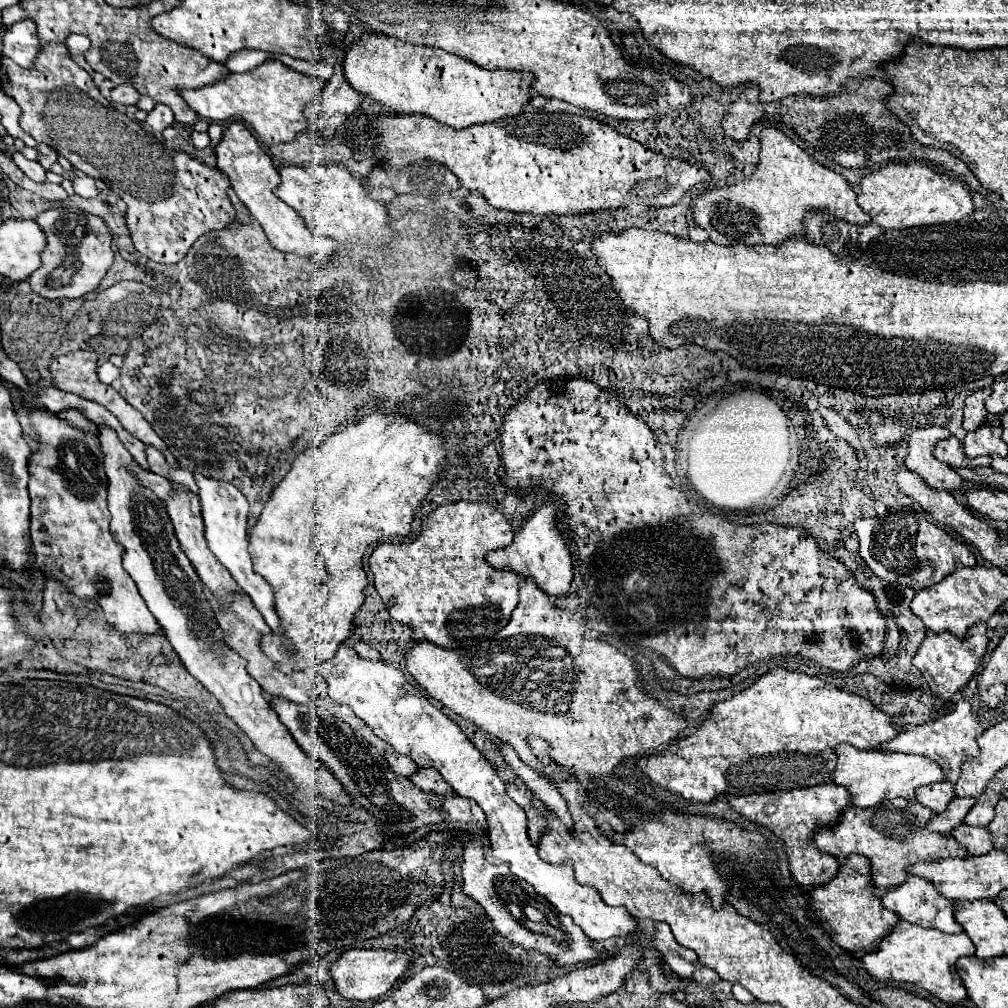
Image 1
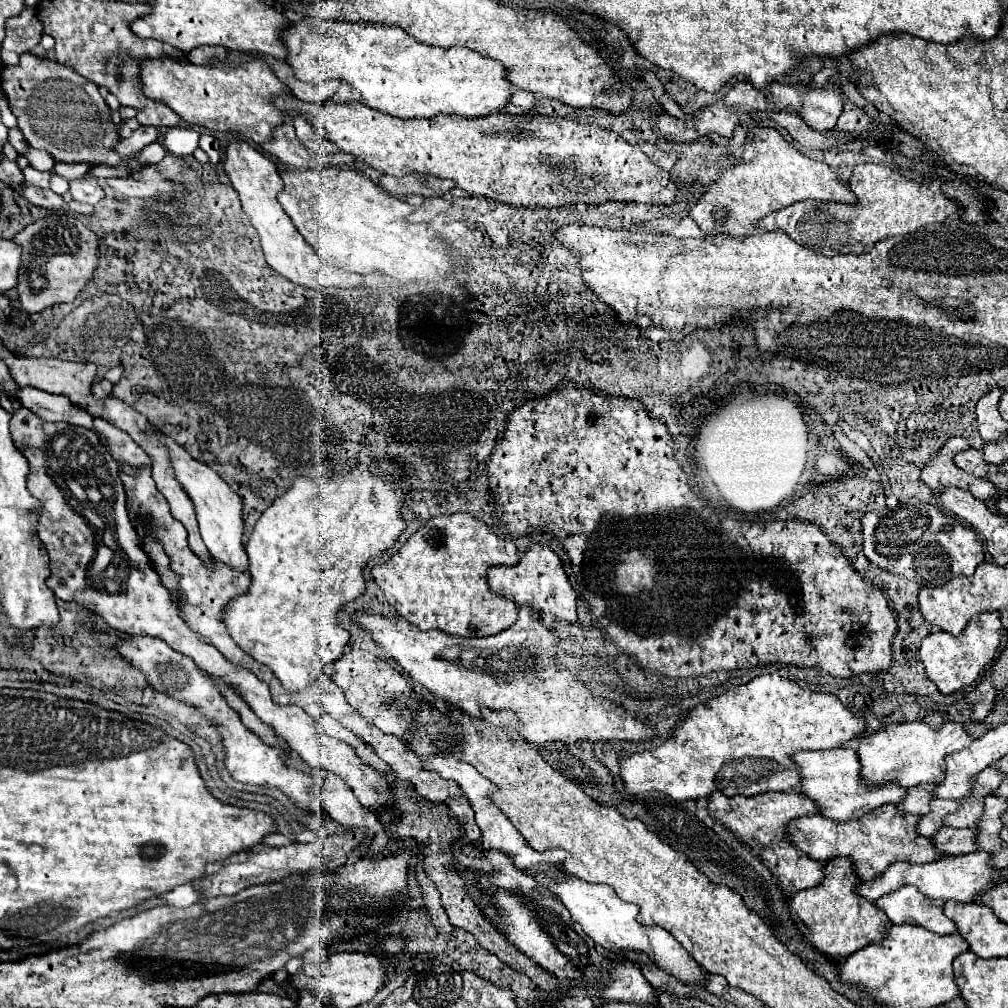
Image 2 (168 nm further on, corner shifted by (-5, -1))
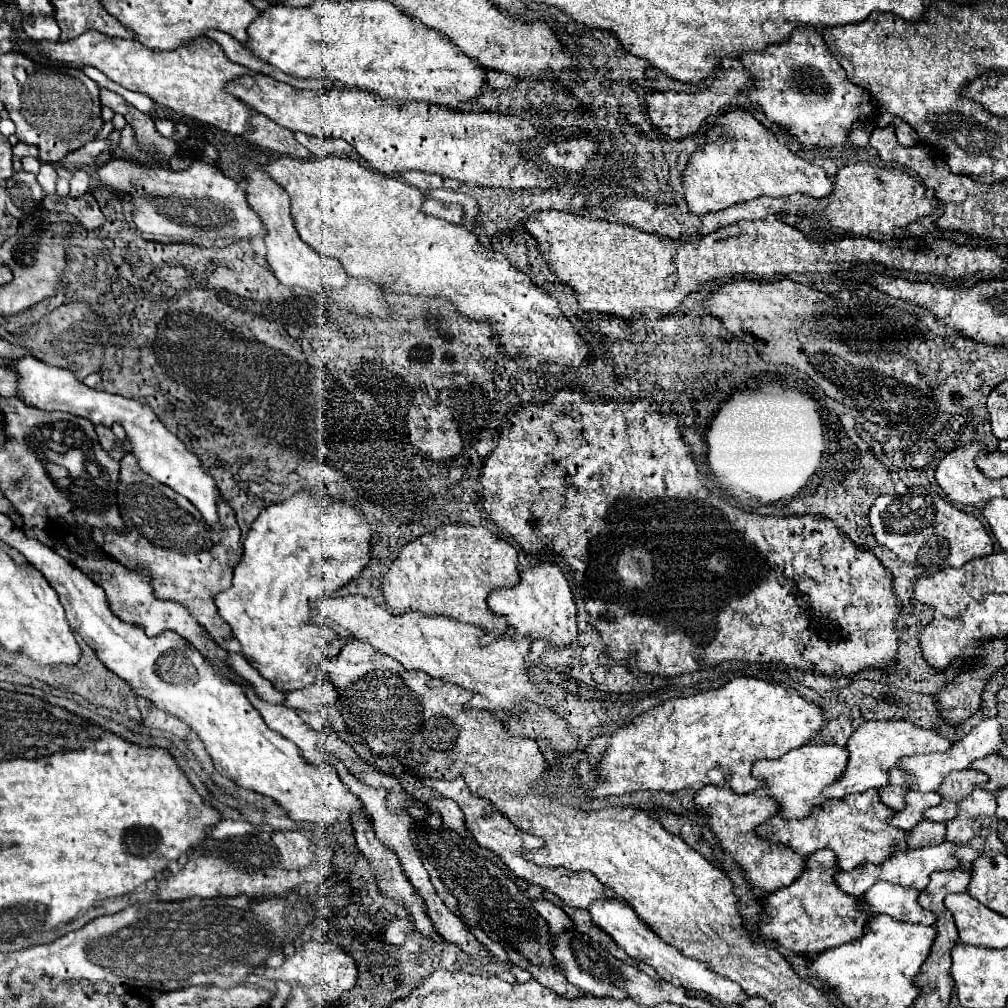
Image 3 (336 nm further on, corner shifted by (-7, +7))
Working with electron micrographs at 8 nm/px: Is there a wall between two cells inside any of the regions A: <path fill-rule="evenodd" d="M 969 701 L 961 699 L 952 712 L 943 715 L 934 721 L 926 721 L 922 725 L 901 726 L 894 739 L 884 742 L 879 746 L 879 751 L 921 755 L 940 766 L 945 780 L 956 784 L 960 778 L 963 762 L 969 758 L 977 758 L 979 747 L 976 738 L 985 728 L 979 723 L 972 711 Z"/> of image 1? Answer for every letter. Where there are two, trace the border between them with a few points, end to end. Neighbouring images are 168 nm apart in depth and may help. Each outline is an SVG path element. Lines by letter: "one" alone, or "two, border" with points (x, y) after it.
A: one

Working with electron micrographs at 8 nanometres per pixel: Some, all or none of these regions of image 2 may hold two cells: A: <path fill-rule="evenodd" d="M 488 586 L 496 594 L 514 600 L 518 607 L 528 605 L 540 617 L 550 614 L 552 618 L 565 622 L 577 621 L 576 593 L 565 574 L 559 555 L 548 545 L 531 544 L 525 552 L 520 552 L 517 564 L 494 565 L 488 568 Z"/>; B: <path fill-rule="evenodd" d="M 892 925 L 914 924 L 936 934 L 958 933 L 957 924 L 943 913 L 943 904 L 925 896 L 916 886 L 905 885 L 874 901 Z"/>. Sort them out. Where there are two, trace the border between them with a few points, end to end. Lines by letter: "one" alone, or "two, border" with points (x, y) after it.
A: one
B: one

